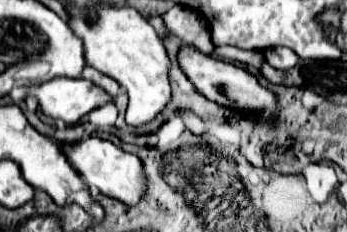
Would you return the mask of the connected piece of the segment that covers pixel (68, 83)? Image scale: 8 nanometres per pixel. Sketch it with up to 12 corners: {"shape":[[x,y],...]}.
{"shape":[[65,76],[29,86],[45,116],[77,124],[111,102],[93,82]]}

